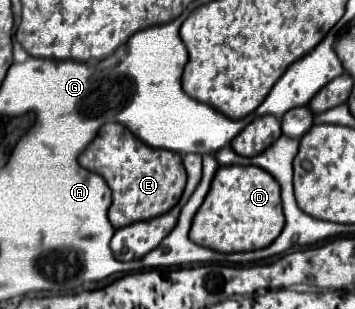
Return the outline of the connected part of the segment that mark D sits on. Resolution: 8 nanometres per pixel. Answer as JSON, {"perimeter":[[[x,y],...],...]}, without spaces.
{"perimeter":[[[220,166],[210,192],[194,216],[192,242],[216,252],[248,252],[270,246],[284,228],[278,182],[256,166]]]}

